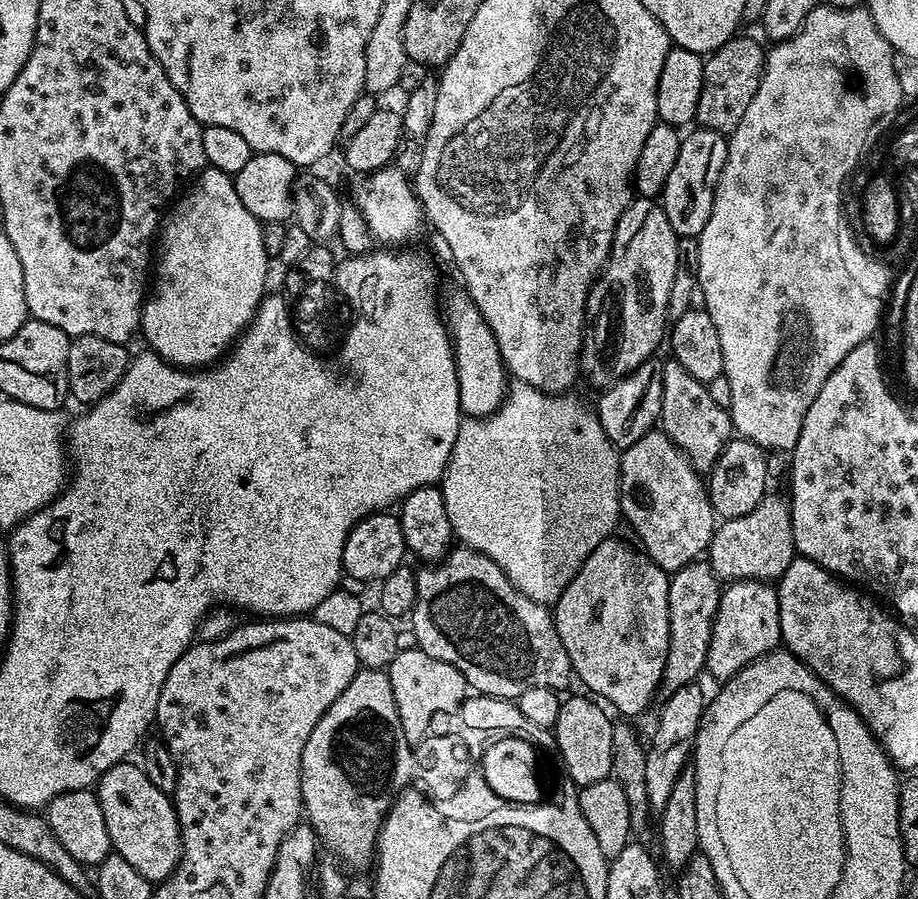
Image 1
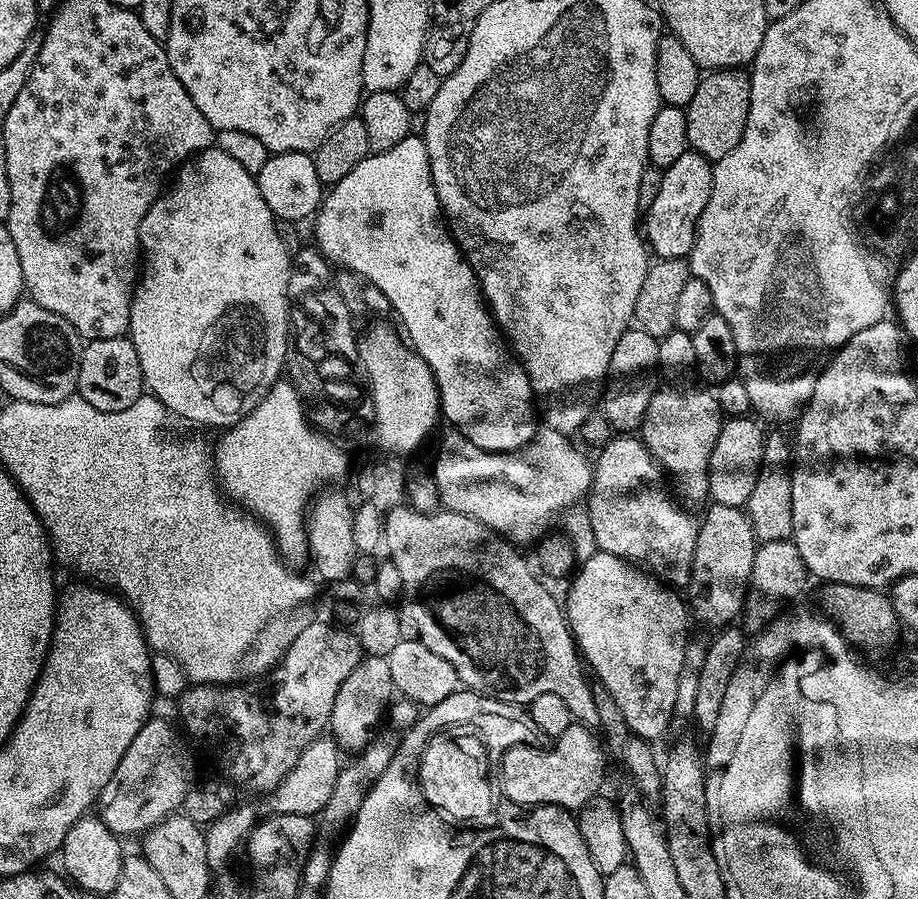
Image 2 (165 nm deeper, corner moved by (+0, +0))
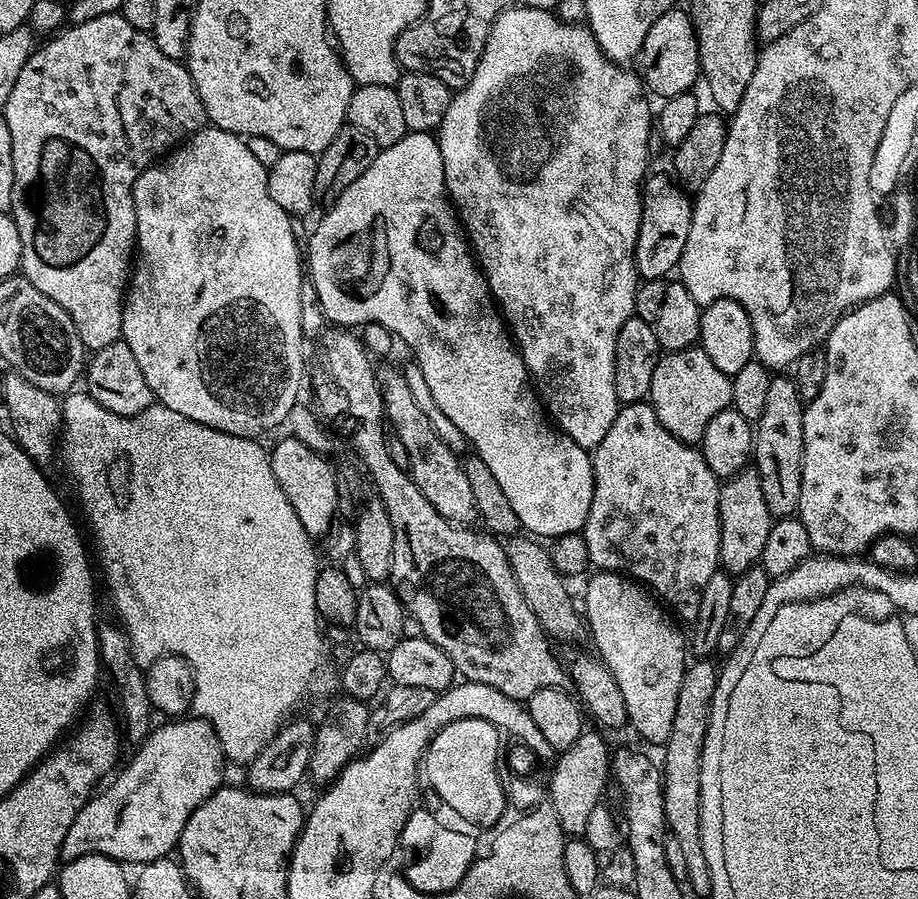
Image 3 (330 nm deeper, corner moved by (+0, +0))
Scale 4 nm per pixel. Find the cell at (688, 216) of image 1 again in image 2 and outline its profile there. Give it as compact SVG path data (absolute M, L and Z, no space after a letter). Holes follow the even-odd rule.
M689 150L674 161L674 166L663 169L662 186L658 186L658 194L654 202L650 202L642 220L647 247L659 259L691 257L700 215L702 210L706 210L706 202L710 198L713 167L713 161Z

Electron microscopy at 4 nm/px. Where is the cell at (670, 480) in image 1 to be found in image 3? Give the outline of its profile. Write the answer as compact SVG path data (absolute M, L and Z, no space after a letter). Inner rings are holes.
M699 346L664 352L654 366L648 400L654 414L658 414L658 422L662 422L674 438L696 446L704 437L706 426L710 426L710 418L732 407L732 377L722 374L722 370L710 362L706 350Z

